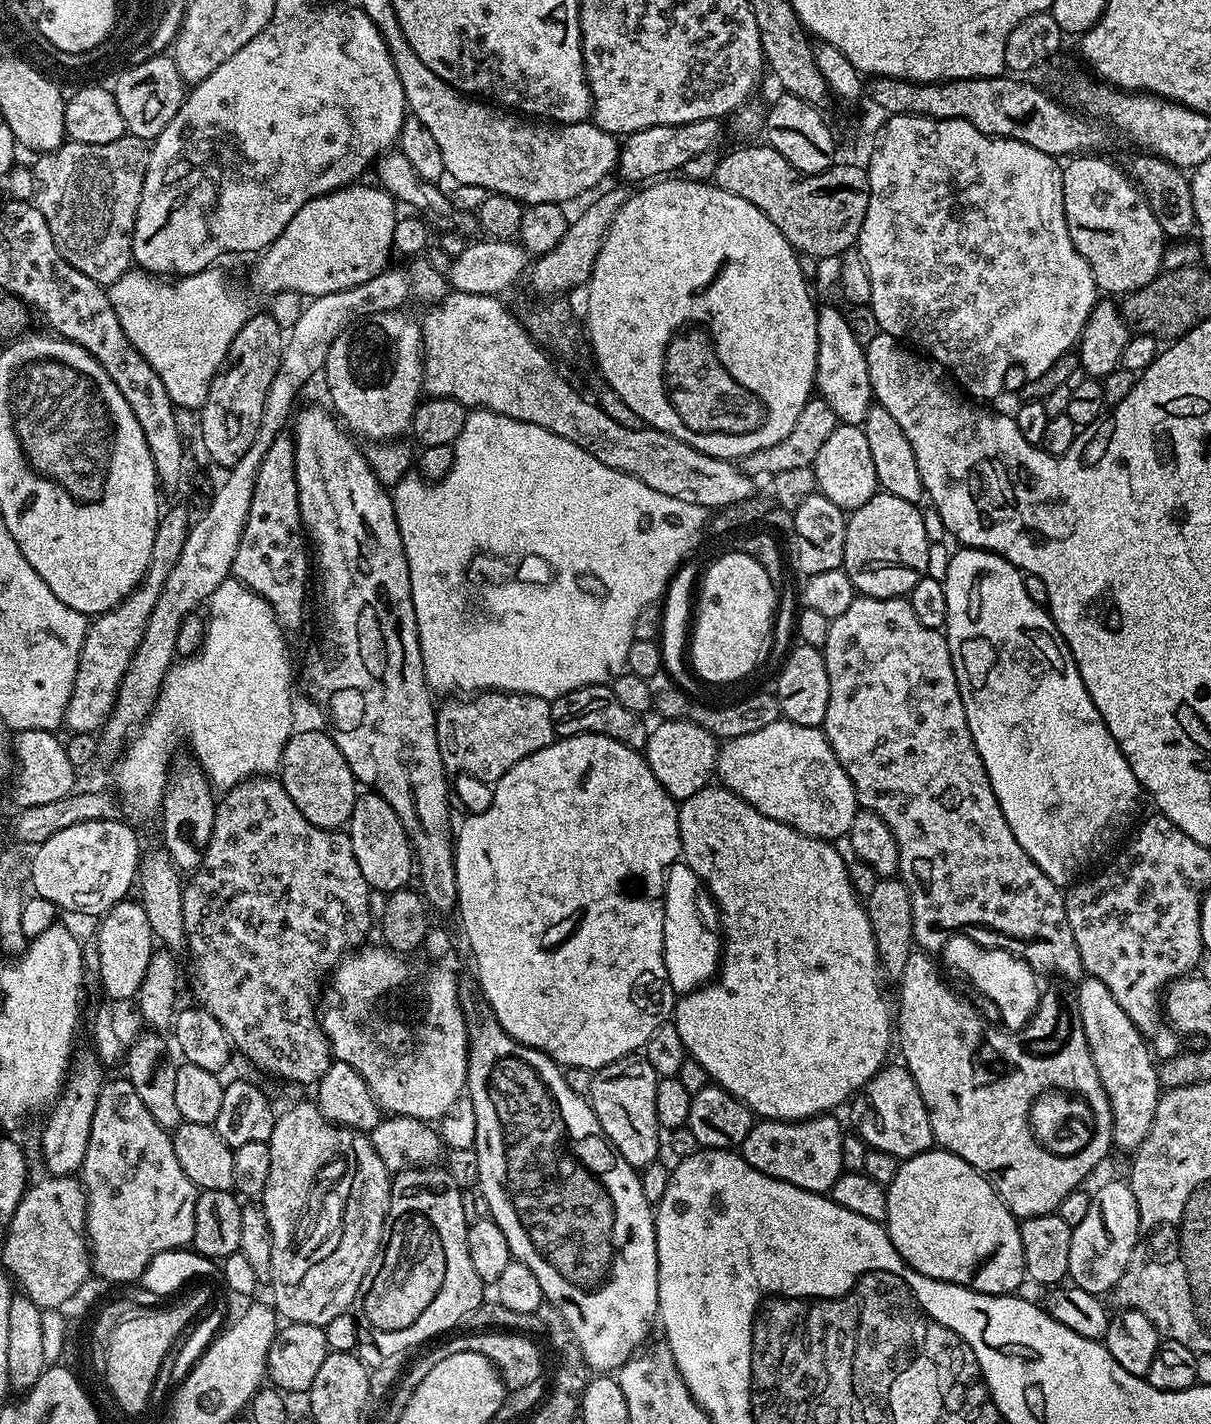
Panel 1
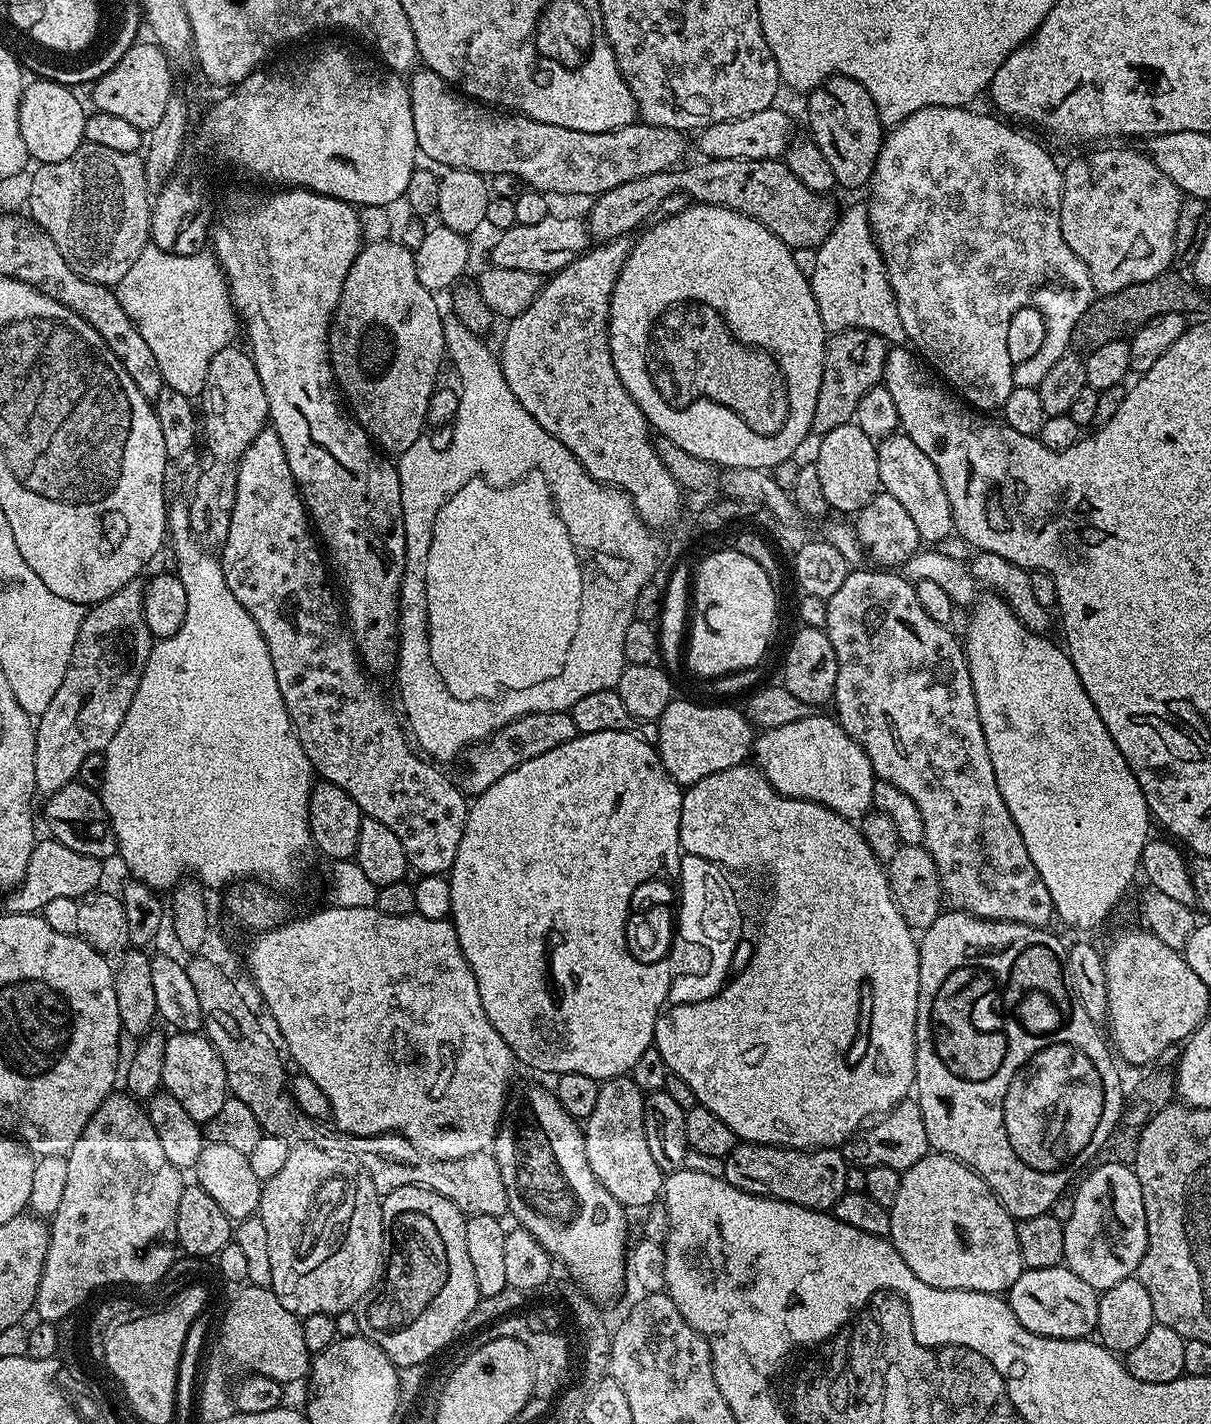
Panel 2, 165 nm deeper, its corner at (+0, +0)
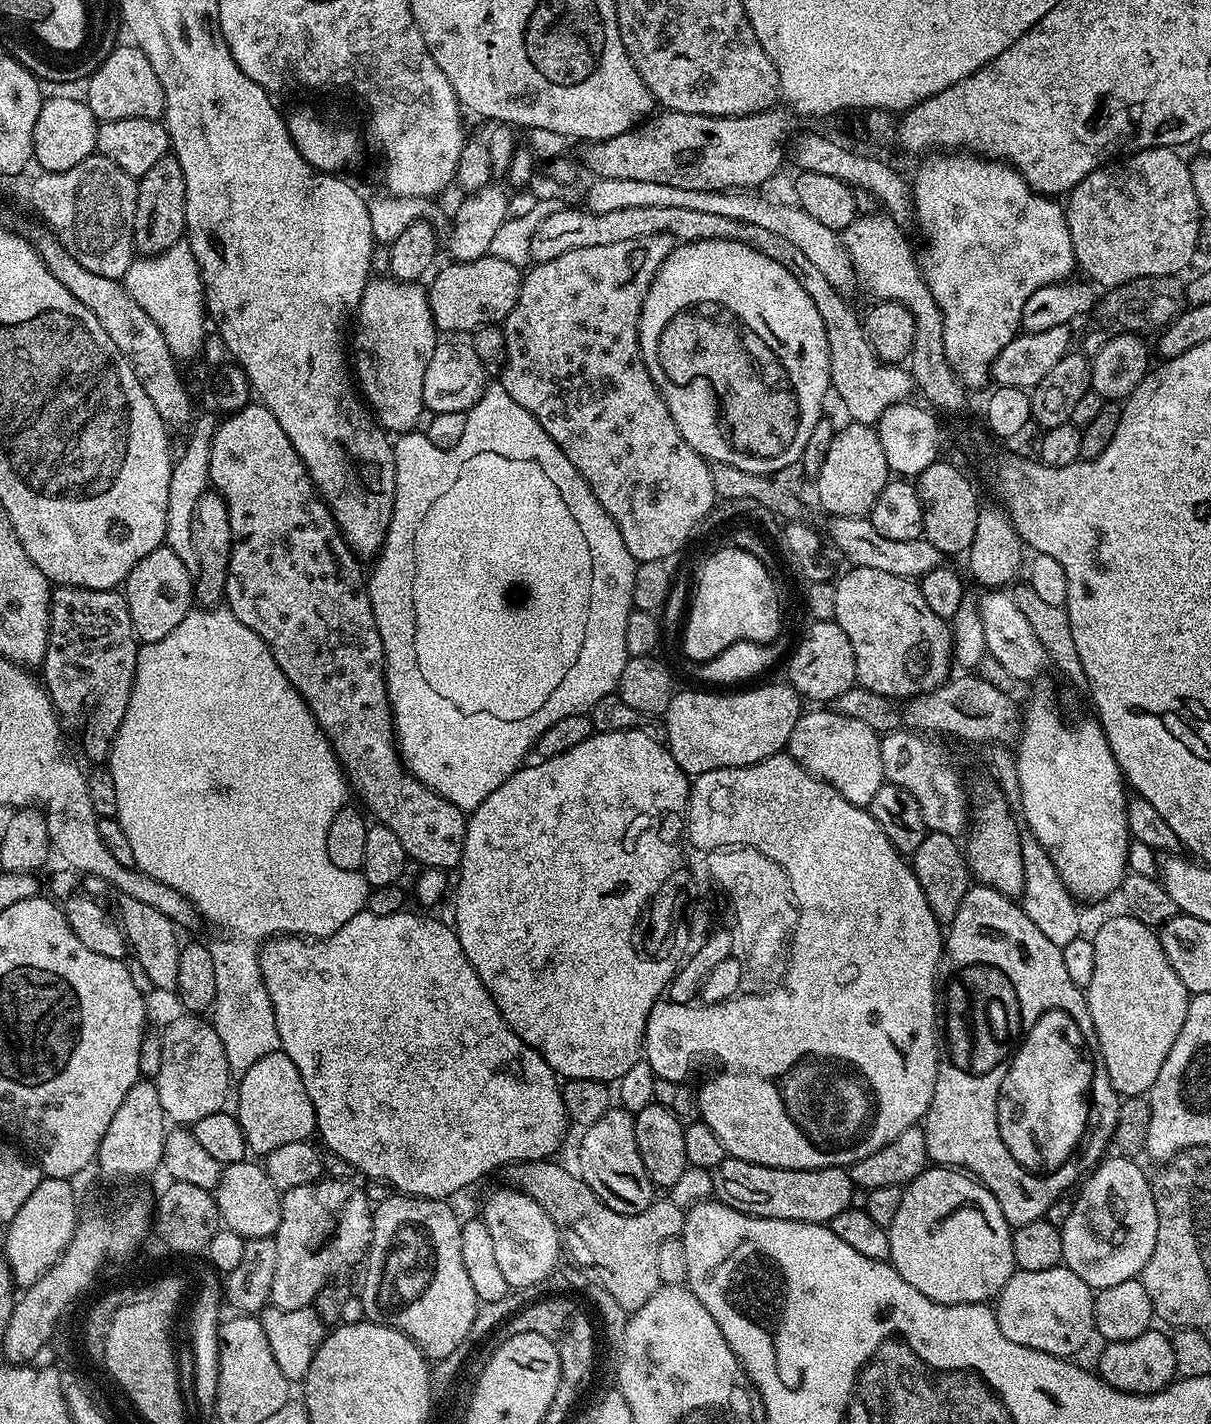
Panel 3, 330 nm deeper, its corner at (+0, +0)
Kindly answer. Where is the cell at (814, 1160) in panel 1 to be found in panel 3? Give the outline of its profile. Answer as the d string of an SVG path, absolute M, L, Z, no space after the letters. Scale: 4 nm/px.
M726 1158L714 1169L714 1196L726 1206L758 1218L782 1218L790 1222L828 1224L842 1210L852 1207L854 1185L848 1176L848 1168L815 1168L814 1170L786 1170L758 1166L754 1162Z

